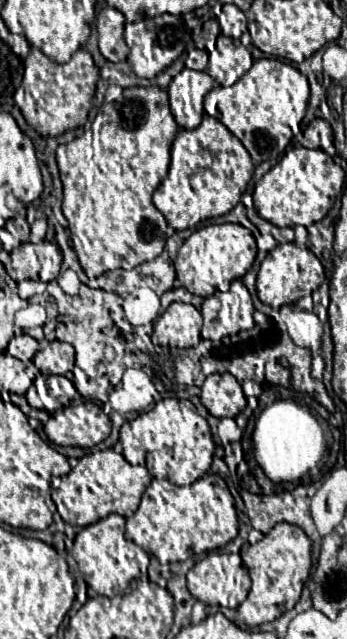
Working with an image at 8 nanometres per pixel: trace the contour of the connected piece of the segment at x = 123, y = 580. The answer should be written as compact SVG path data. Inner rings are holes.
M108 515L100 521L84 527L74 539L72 554L70 550L67 563L77 583L84 583L86 579L88 599L98 595L106 597L120 595L120 591L124 591L132 579L148 578L149 555L142 550L142 547L138 547L136 543L126 539L125 522L125 518L120 515Z

